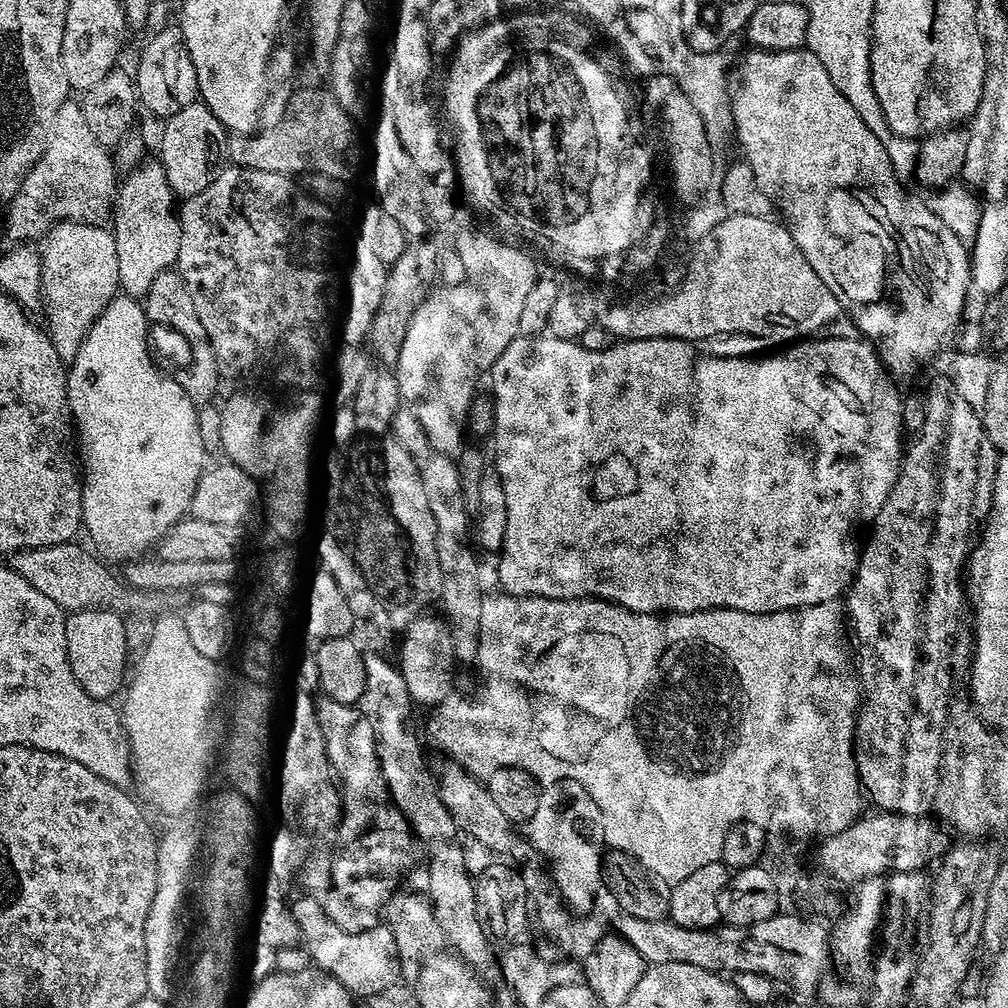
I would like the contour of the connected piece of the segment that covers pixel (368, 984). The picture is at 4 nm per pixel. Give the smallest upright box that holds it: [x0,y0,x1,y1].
[290,894,403,998]

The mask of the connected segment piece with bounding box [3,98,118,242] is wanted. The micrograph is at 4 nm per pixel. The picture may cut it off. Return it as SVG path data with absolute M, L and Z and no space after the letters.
M69 98L58 110L44 153L34 162L20 184L20 192L8 203L4 232L12 242L43 241L55 224L74 220L78 224L105 227L112 219L112 205L118 191L118 169L109 149L101 146L86 123L83 107Z

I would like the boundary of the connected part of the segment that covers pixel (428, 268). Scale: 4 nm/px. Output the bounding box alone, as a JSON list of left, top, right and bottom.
[370,242,441,365]

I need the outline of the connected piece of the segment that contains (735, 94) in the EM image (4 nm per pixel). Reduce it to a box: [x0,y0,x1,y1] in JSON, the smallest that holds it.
[728,48,972,377]

